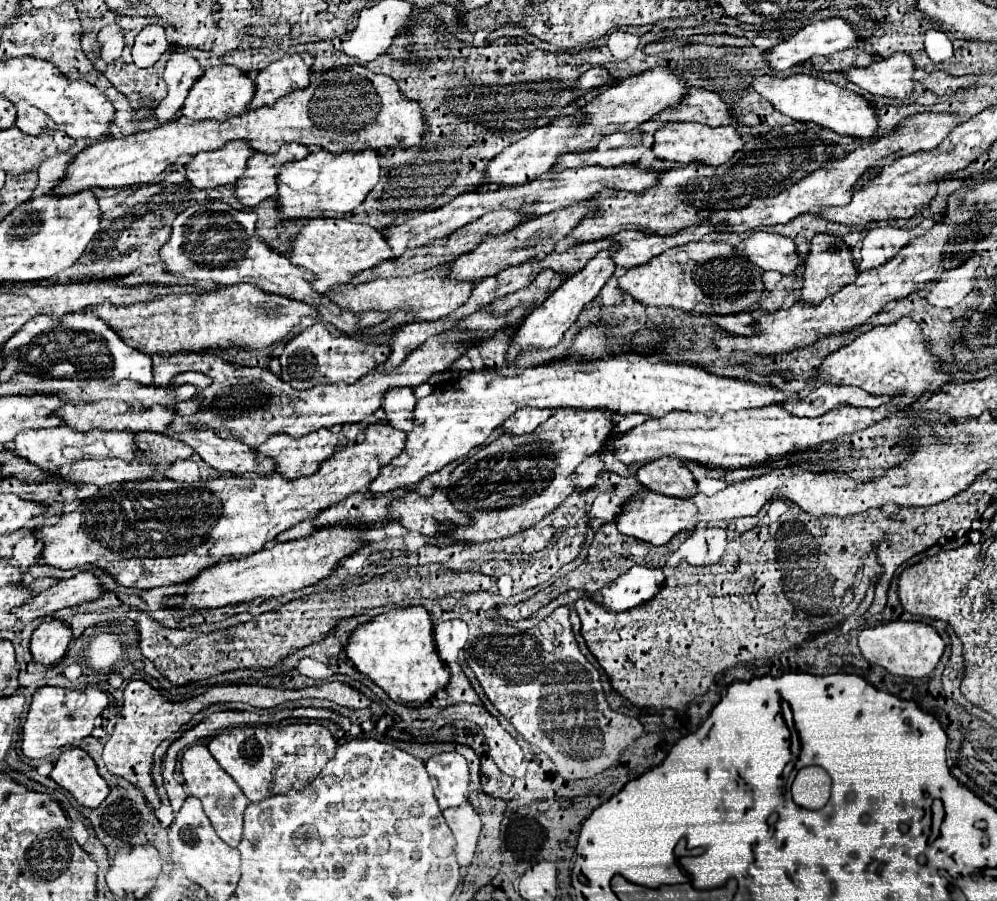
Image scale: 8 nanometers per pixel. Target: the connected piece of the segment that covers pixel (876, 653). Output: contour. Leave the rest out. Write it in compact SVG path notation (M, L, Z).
M889 621L859 633L859 649L869 663L885 667L891 675L921 679L927 677L939 663L945 643L939 633L921 621Z

